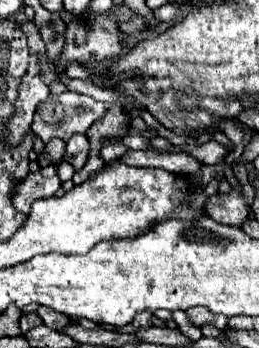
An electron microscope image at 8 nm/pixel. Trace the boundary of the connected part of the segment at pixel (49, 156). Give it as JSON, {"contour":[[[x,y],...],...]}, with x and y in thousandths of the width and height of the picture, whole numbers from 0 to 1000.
{"contour":[[[208,397],[201,408],[185,408],[178,425],[170,425],[170,437],[147,448],[154,477],[170,483],[170,477],[193,477],[193,471],[239,466],[247,460],[247,425],[255,425],[255,414],[239,402],[224,402],[224,397]]]}

